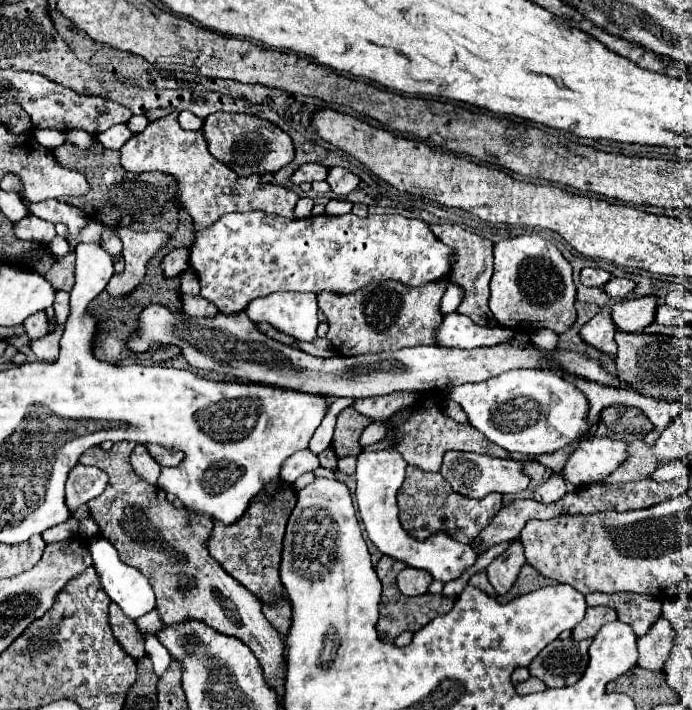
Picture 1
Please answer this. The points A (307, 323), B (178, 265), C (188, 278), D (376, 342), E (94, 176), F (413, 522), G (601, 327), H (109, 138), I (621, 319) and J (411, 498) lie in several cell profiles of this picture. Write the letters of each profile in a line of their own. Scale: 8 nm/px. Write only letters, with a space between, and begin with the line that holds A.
A
B
C
D
E
F J
G
H
I

